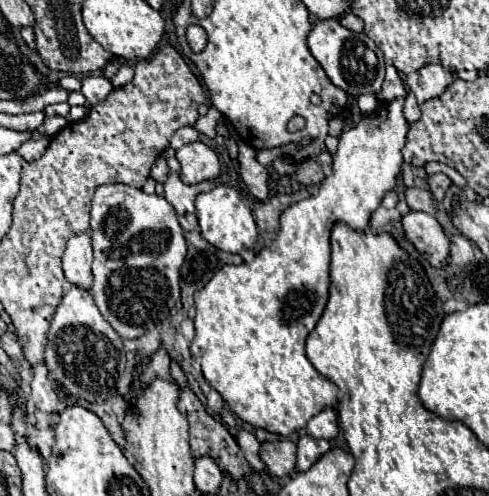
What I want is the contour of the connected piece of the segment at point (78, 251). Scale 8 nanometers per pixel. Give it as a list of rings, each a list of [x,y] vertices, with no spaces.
[[[88,233],[72,235],[68,239],[62,265],[64,275],[72,285],[80,285],[84,289],[92,287],[92,239]]]

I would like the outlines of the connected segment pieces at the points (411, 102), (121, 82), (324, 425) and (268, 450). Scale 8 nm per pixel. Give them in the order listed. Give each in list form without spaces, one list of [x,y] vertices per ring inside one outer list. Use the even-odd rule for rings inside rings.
[[[412,93],[406,95],[406,101],[404,101],[404,117],[408,123],[414,123],[418,121],[420,117],[420,109],[418,109],[418,103],[416,103],[416,97]]]
[[[124,65],[124,67],[120,67],[120,71],[114,75],[112,85],[114,85],[116,89],[120,89],[120,87],[124,87],[126,83],[130,83],[132,77],[134,77],[134,69],[132,69],[130,65]]]
[[[324,409],[308,421],[308,435],[314,439],[334,439],[338,433],[338,419],[334,409]]]
[[[290,439],[264,441],[264,443],[260,443],[258,455],[264,463],[266,477],[280,479],[284,475],[290,475],[296,467],[296,443]]]

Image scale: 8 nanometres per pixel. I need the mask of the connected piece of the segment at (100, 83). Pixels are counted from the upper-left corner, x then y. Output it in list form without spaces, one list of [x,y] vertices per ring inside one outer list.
[[[86,75],[82,79],[82,93],[92,105],[104,101],[110,91],[112,91],[112,85],[102,75]]]

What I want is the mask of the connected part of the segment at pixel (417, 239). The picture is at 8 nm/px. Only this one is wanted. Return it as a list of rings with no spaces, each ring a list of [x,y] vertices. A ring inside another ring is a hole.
[[[410,211],[402,215],[400,225],[406,239],[418,249],[418,253],[432,265],[444,267],[448,261],[450,237],[444,233],[442,225],[428,213]]]

